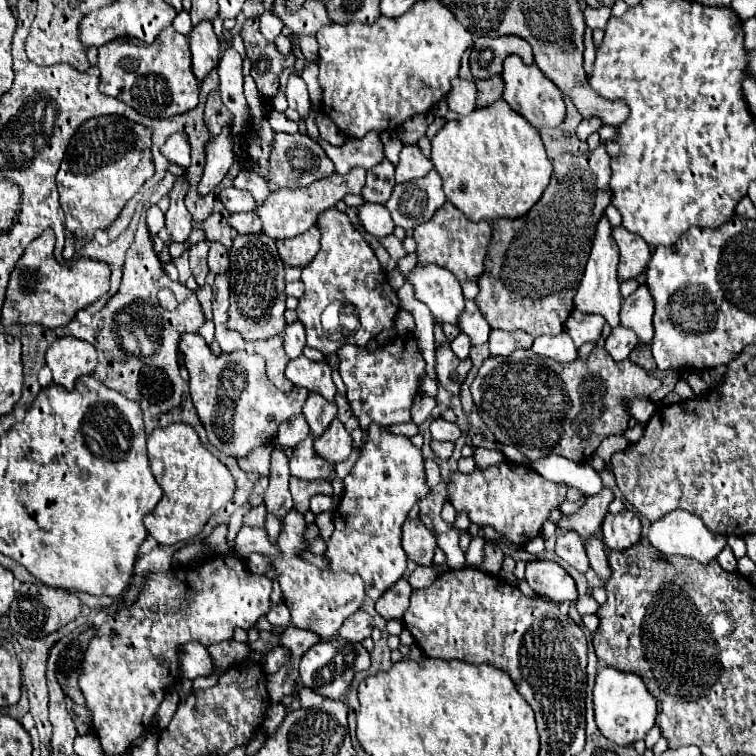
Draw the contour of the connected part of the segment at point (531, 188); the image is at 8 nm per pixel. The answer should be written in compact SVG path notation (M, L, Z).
M503 100L447 122L431 144L431 160L443 178L447 200L473 222L527 214L547 188L553 170L539 132Z

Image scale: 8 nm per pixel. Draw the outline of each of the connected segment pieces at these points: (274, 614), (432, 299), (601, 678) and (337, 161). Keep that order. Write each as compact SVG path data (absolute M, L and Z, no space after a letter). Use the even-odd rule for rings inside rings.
M279 602L271 608L271 612L267 614L267 620L273 626L289 626L289 610L285 606L285 602Z
M439 266L413 268L407 280L415 286L415 296L429 306L437 322L459 324L459 314L463 314L465 296L459 280Z
M601 668L597 672L593 688L593 702L595 702L595 722L601 734L615 744L629 746L637 740L643 740L645 734L655 726L657 700L649 694L645 682L637 674L621 672L615 668Z
M375 130L371 134L365 134L363 138L347 138L341 146L333 146L322 138L317 142L325 148L339 174L347 174L355 166L369 170L385 158L381 134L375 134Z

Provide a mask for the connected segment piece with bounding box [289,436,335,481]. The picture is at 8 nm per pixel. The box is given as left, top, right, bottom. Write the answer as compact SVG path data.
M309 436L305 442L301 442L293 450L291 462L291 474L297 478L312 481L316 479L335 479L335 468L327 460L323 460L315 450L313 450L313 436Z

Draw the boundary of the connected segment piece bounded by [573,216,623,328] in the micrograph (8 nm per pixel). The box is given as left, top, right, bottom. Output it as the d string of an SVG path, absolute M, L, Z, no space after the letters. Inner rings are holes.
M603 216L597 224L597 234L595 234L593 248L591 248L591 254L589 254L589 260L587 260L587 266L585 266L585 274L583 274L583 280L577 288L577 294L575 294L573 302L575 302L575 308L579 312L601 314L611 328L619 326L619 310L621 310L621 302L623 302L623 296L621 296L621 290L619 290L621 282L619 282L619 276L617 276L617 264L619 264L619 248L615 244L613 236L611 236L611 224Z

